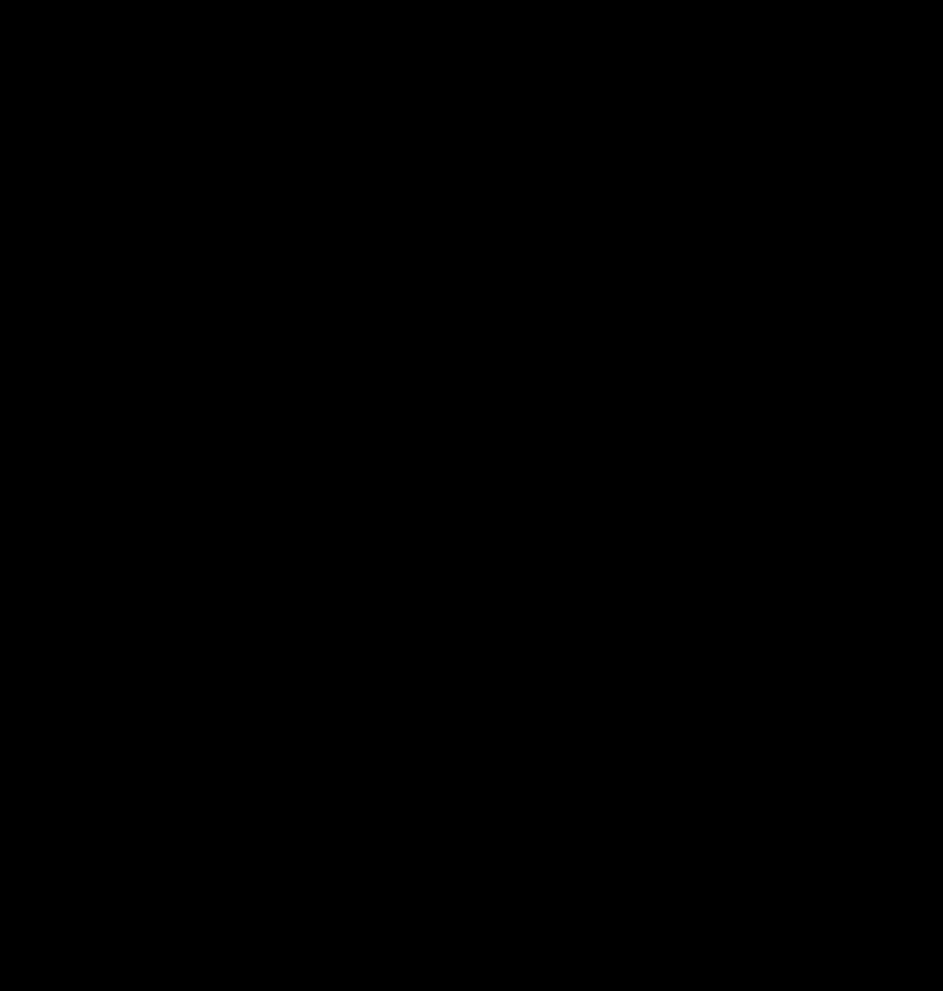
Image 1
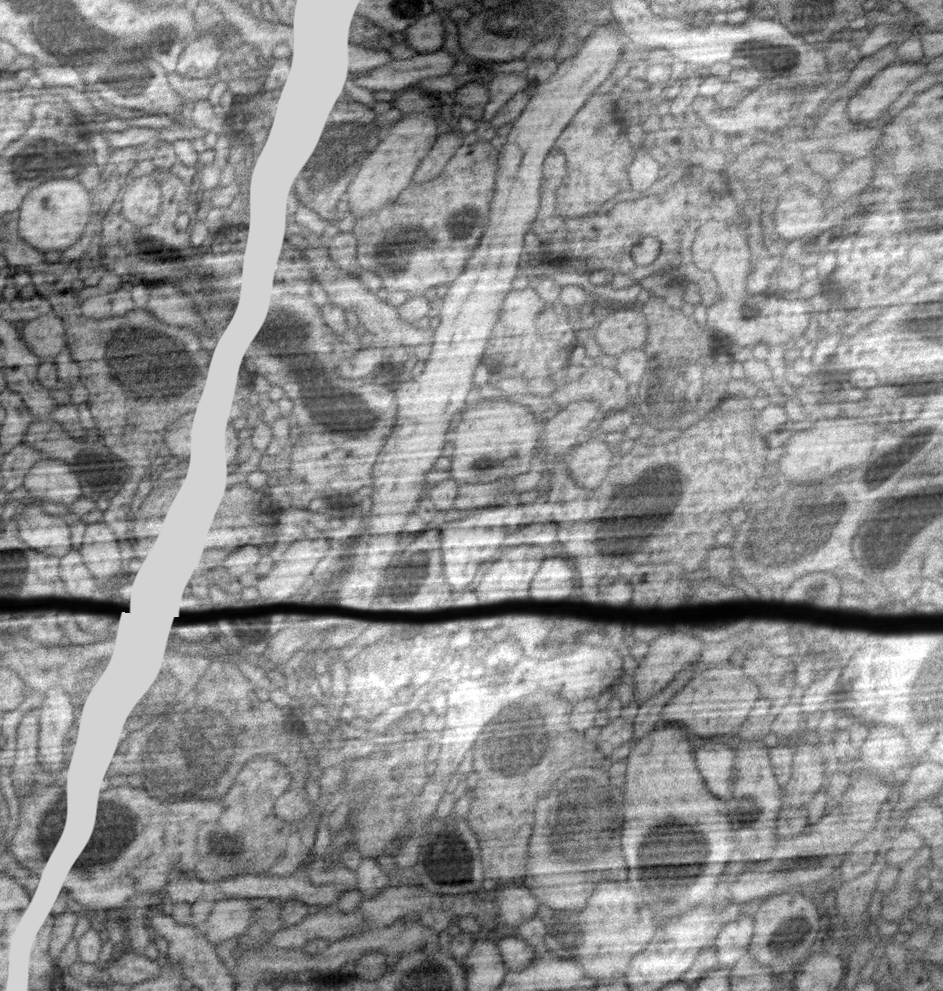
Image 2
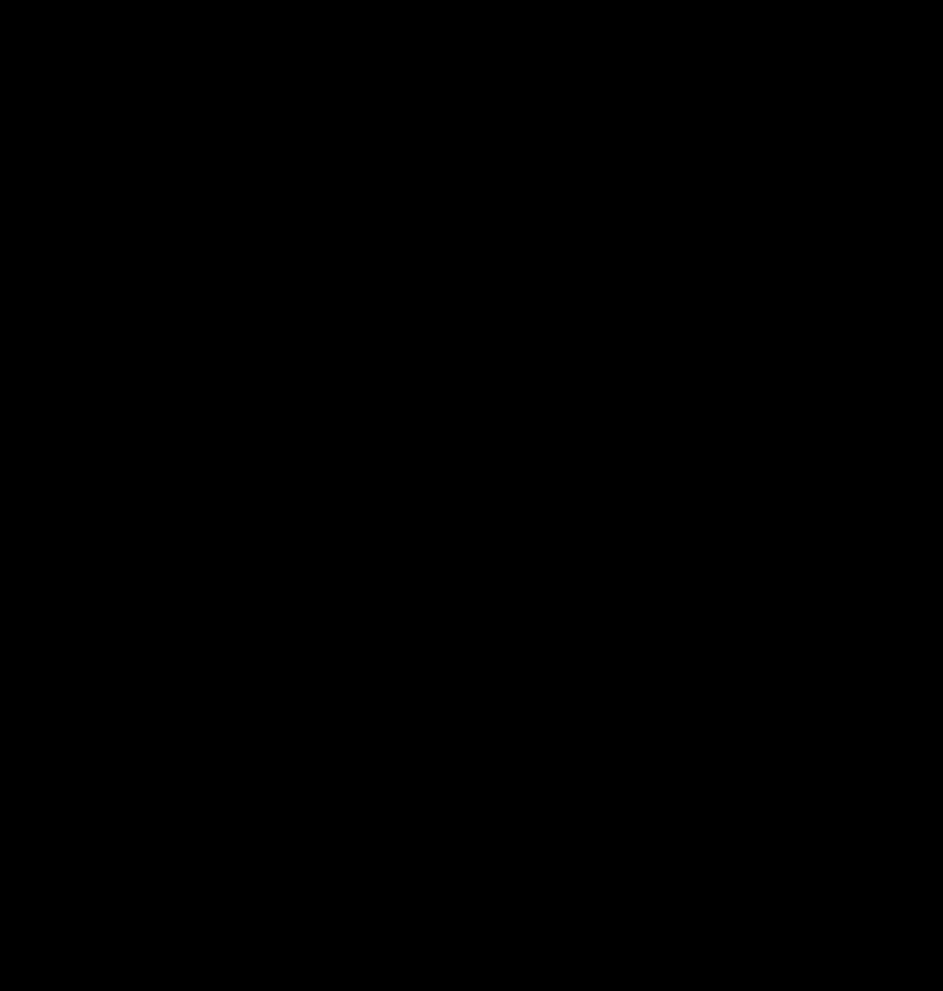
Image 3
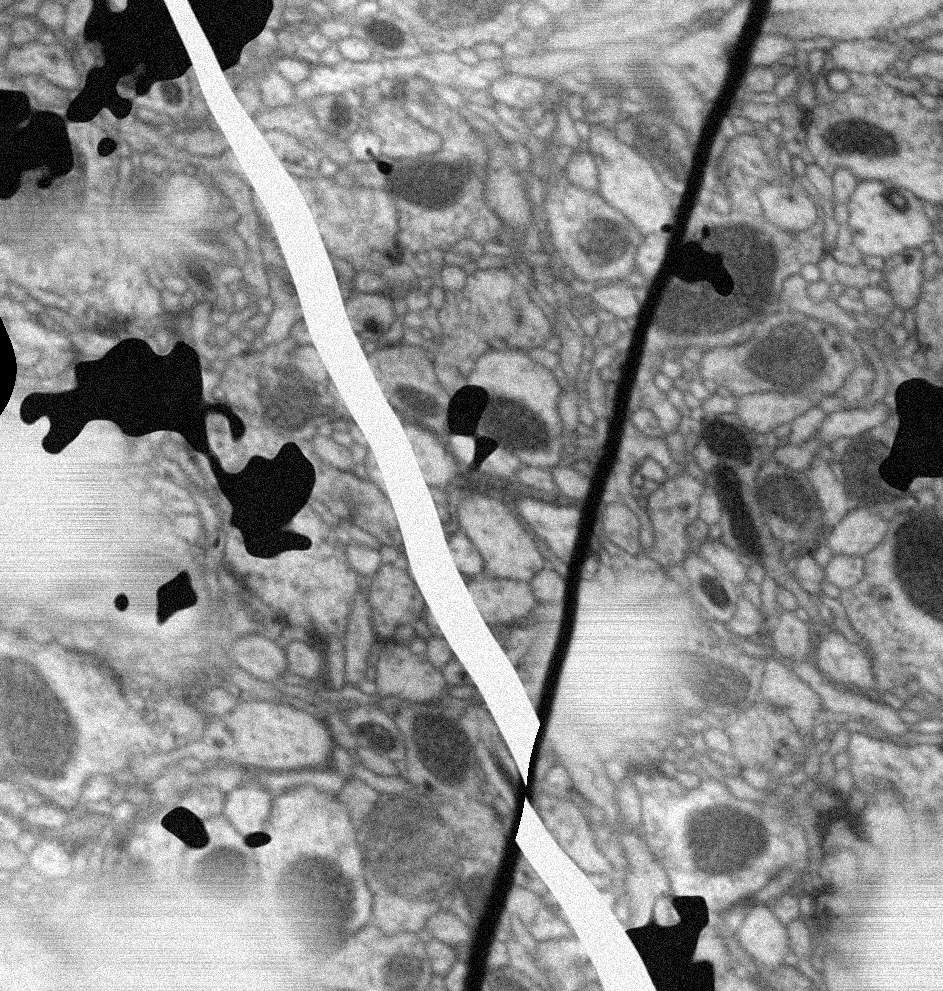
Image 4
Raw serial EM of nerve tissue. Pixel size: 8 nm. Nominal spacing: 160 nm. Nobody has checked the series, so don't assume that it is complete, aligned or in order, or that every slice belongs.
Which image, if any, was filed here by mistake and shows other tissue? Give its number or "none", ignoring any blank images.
none

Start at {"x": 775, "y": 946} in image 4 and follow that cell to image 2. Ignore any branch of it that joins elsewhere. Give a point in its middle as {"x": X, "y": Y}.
{"x": 228, "y": 917}

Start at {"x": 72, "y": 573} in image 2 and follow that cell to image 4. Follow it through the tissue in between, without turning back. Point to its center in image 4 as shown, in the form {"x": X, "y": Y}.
{"x": 843, "y": 571}

